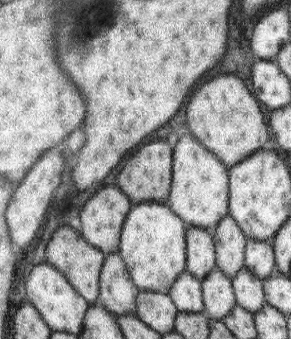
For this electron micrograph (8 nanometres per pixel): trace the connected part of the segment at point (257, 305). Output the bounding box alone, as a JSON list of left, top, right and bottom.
[234,269,268,311]

